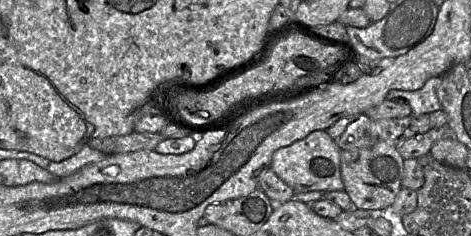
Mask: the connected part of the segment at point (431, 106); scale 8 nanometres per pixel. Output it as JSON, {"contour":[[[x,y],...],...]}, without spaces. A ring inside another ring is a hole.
{"contour":[[[442,76],[430,78],[425,85],[418,90],[395,90],[387,94],[387,99],[393,101],[405,100],[411,107],[409,117],[417,117],[422,114],[433,113],[441,109],[437,97],[437,88],[442,82]]]}

